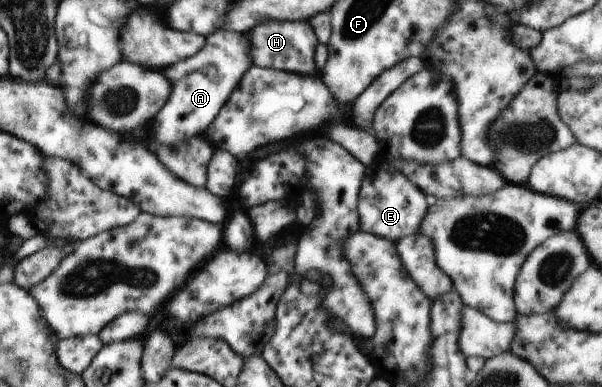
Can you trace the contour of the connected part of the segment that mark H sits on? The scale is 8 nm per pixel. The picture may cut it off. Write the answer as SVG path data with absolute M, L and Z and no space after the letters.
M275 21L257 24L249 33L250 56L255 66L291 72L302 76L319 75L314 55L318 44L317 36L308 21Z

